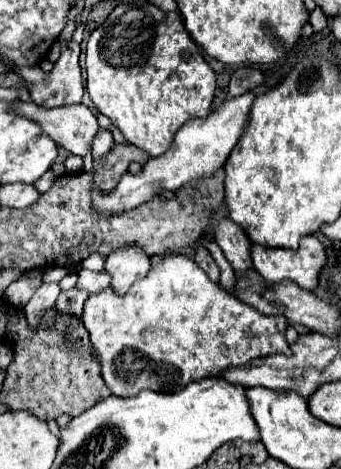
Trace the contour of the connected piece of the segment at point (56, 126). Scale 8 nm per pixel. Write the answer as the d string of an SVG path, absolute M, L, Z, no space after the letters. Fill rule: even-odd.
M19 101L17 113L35 119L63 149L79 157L85 157L91 151L93 139L99 131L97 117L83 103L47 109L35 103Z

